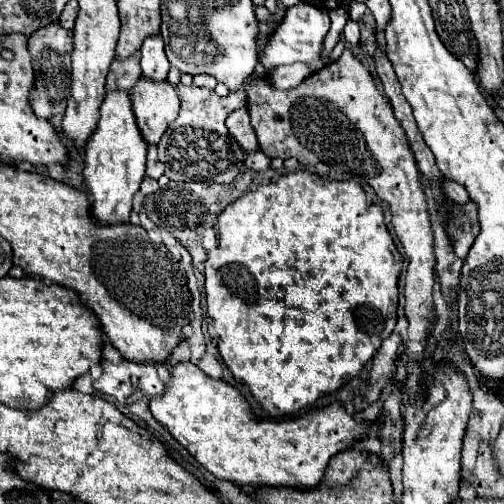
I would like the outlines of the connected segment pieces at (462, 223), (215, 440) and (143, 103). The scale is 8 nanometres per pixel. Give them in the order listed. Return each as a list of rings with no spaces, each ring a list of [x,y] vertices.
[[[448,200],[440,202],[438,218],[452,242],[456,256],[460,256],[464,260],[480,232],[476,202],[474,200],[468,200],[466,204],[456,204],[456,202],[448,202]]]
[[[190,362],[176,364],[170,368],[170,384],[164,396],[152,398],[150,412],[208,472],[212,472],[220,480],[230,480],[240,486],[258,484],[316,488],[324,476],[328,460],[338,452],[352,448],[370,430],[366,422],[356,422],[354,416],[348,414],[338,402],[290,420],[262,420],[252,412],[252,408],[236,388],[232,388],[224,380],[214,380],[206,376],[198,366]]]
[[[140,78],[132,92],[132,110],[138,122],[138,128],[148,144],[158,144],[168,124],[176,120],[180,110],[180,98],[172,84],[154,82]]]

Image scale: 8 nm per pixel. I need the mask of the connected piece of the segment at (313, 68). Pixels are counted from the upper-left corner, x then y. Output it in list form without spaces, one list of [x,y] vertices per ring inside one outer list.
[[[300,2],[298,6],[288,8],[284,22],[276,28],[272,38],[268,40],[266,48],[260,52],[260,64],[264,64],[266,70],[272,70],[280,64],[294,64],[294,62],[304,62],[308,64],[310,72],[318,72],[324,68],[322,62],[322,50],[324,50],[324,38],[330,30],[330,16],[324,10],[318,10],[312,4]]]

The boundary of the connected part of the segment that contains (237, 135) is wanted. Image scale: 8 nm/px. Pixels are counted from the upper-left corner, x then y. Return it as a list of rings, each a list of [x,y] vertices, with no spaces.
[[[246,108],[234,110],[226,118],[226,126],[228,126],[230,136],[240,144],[240,148],[244,152],[256,152],[258,150],[258,140],[254,136],[254,128],[250,124],[250,114]]]

